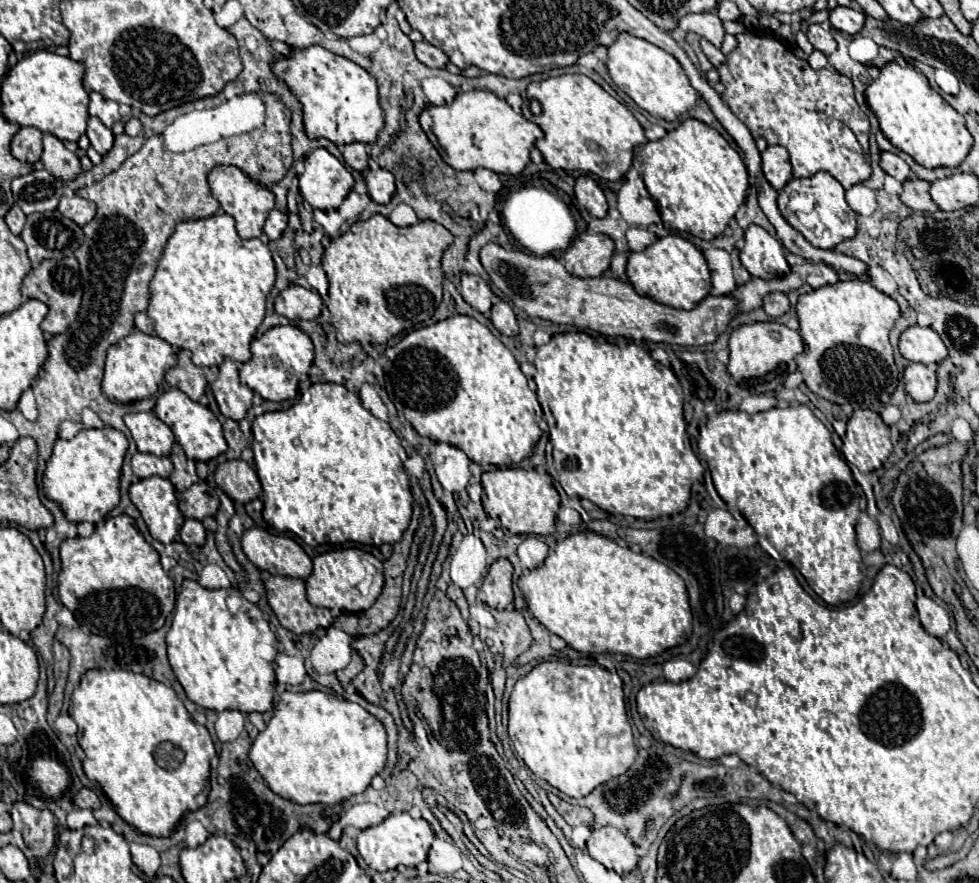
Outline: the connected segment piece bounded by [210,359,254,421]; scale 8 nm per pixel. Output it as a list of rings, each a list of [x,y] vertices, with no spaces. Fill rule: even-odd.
[[[224,359],[218,379],[210,387],[224,417],[230,417],[234,421],[242,421],[246,417],[248,409],[252,407],[254,393],[240,383],[238,367],[232,359]]]

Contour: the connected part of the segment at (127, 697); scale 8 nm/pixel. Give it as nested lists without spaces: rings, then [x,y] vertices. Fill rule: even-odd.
[[[92,669],[82,675],[80,685],[72,693],[70,717],[78,725],[76,737],[86,753],[84,773],[100,783],[116,813],[136,831],[168,837],[186,813],[206,805],[210,791],[210,760],[216,755],[215,746],[208,729],[194,721],[172,687],[126,669]],[[166,743],[170,747],[168,753],[164,751]]]

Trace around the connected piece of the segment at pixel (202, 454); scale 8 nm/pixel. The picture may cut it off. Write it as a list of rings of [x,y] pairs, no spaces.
[[[170,389],[162,397],[158,397],[154,413],[160,417],[160,421],[164,421],[172,429],[184,453],[194,461],[210,461],[228,449],[224,435],[222,435],[222,425],[216,419],[216,415],[208,407],[202,407],[200,403],[192,401],[180,389]]]

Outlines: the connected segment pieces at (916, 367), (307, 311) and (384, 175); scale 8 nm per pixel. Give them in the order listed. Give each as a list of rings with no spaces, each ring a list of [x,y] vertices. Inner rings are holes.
[[[910,363],[904,371],[904,385],[914,401],[926,403],[936,393],[936,371],[928,365]]]
[[[290,285],[276,297],[276,313],[288,317],[290,321],[294,319],[312,321],[320,317],[320,311],[322,311],[320,295],[300,285]]]
[[[376,169],[376,171],[366,171],[364,175],[366,179],[366,187],[368,187],[368,195],[372,201],[376,203],[390,203],[394,191],[396,191],[396,185],[394,185],[394,175],[388,171],[388,169]]]

